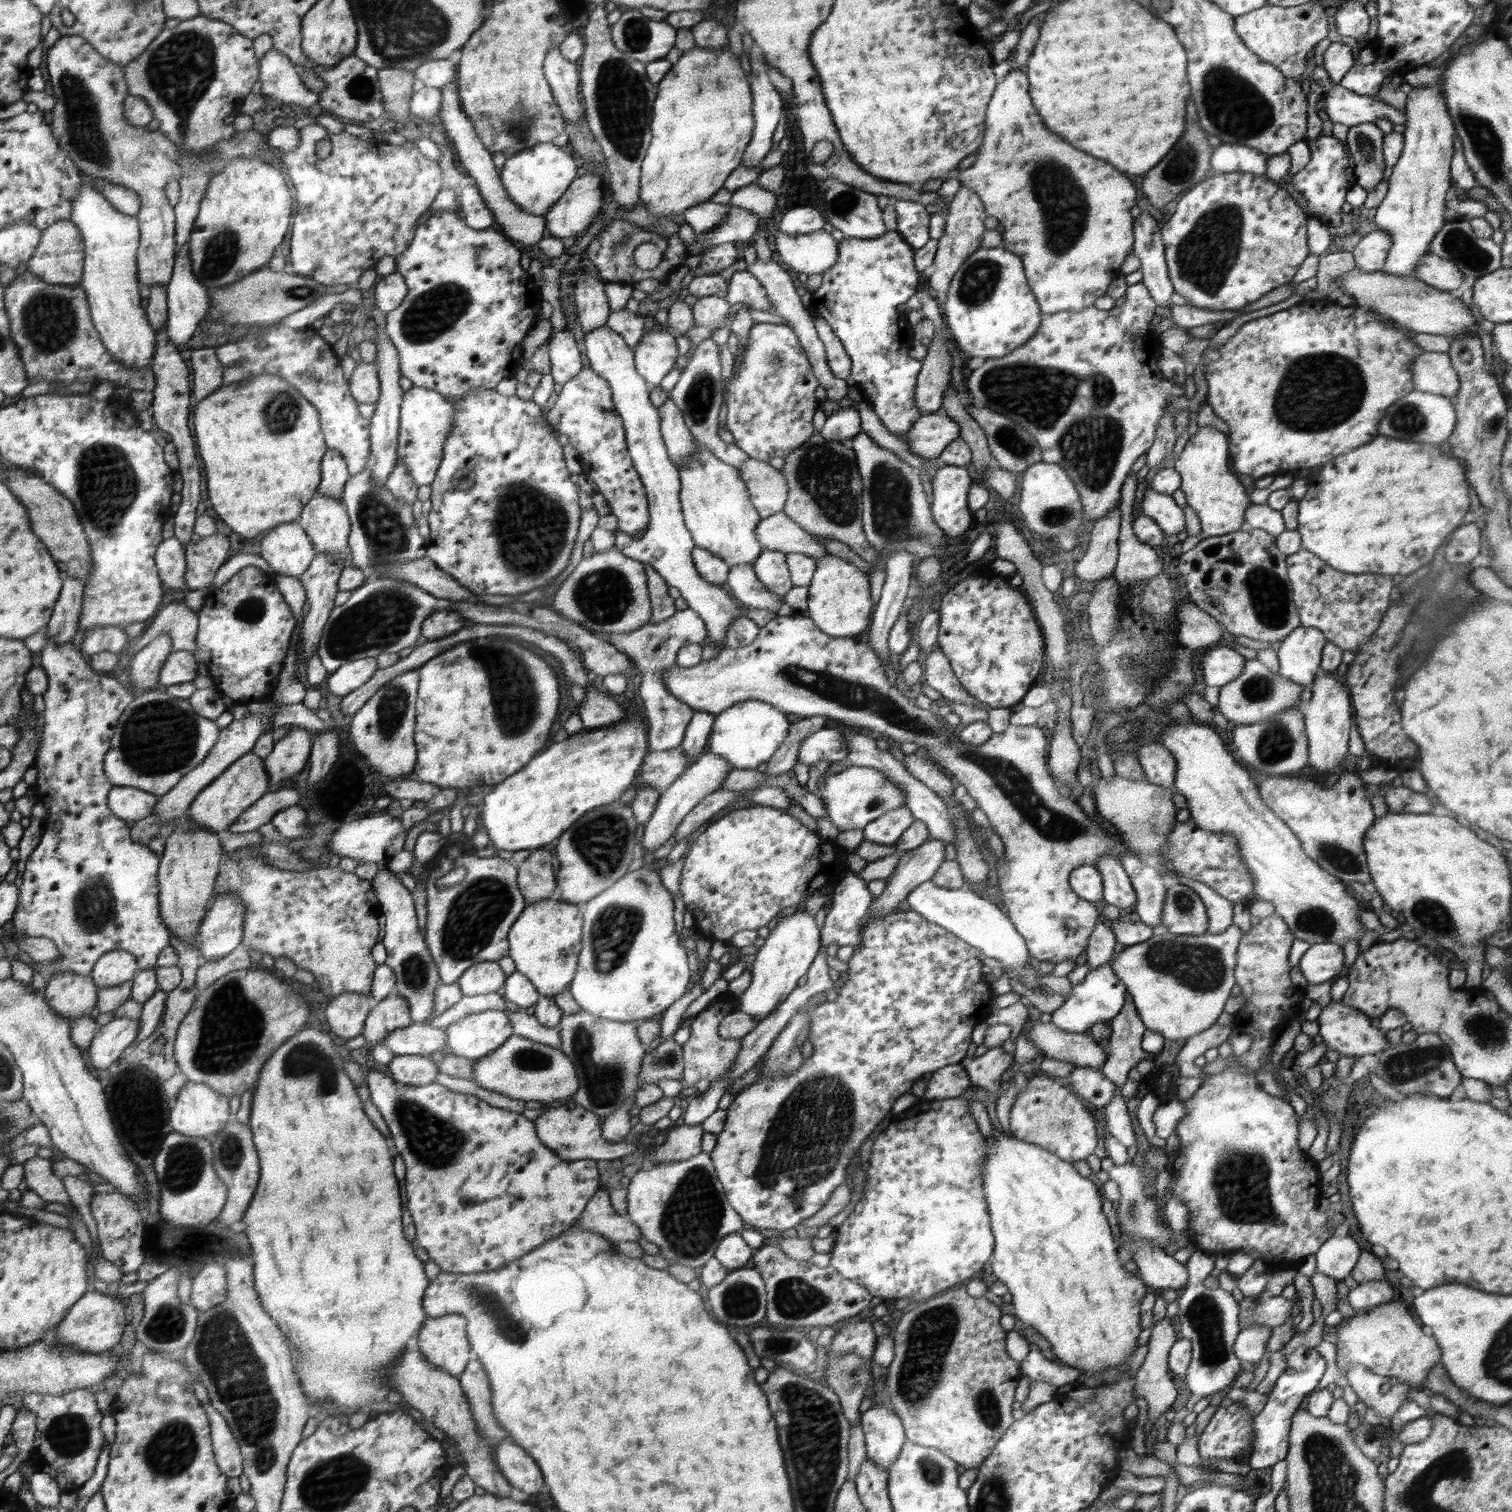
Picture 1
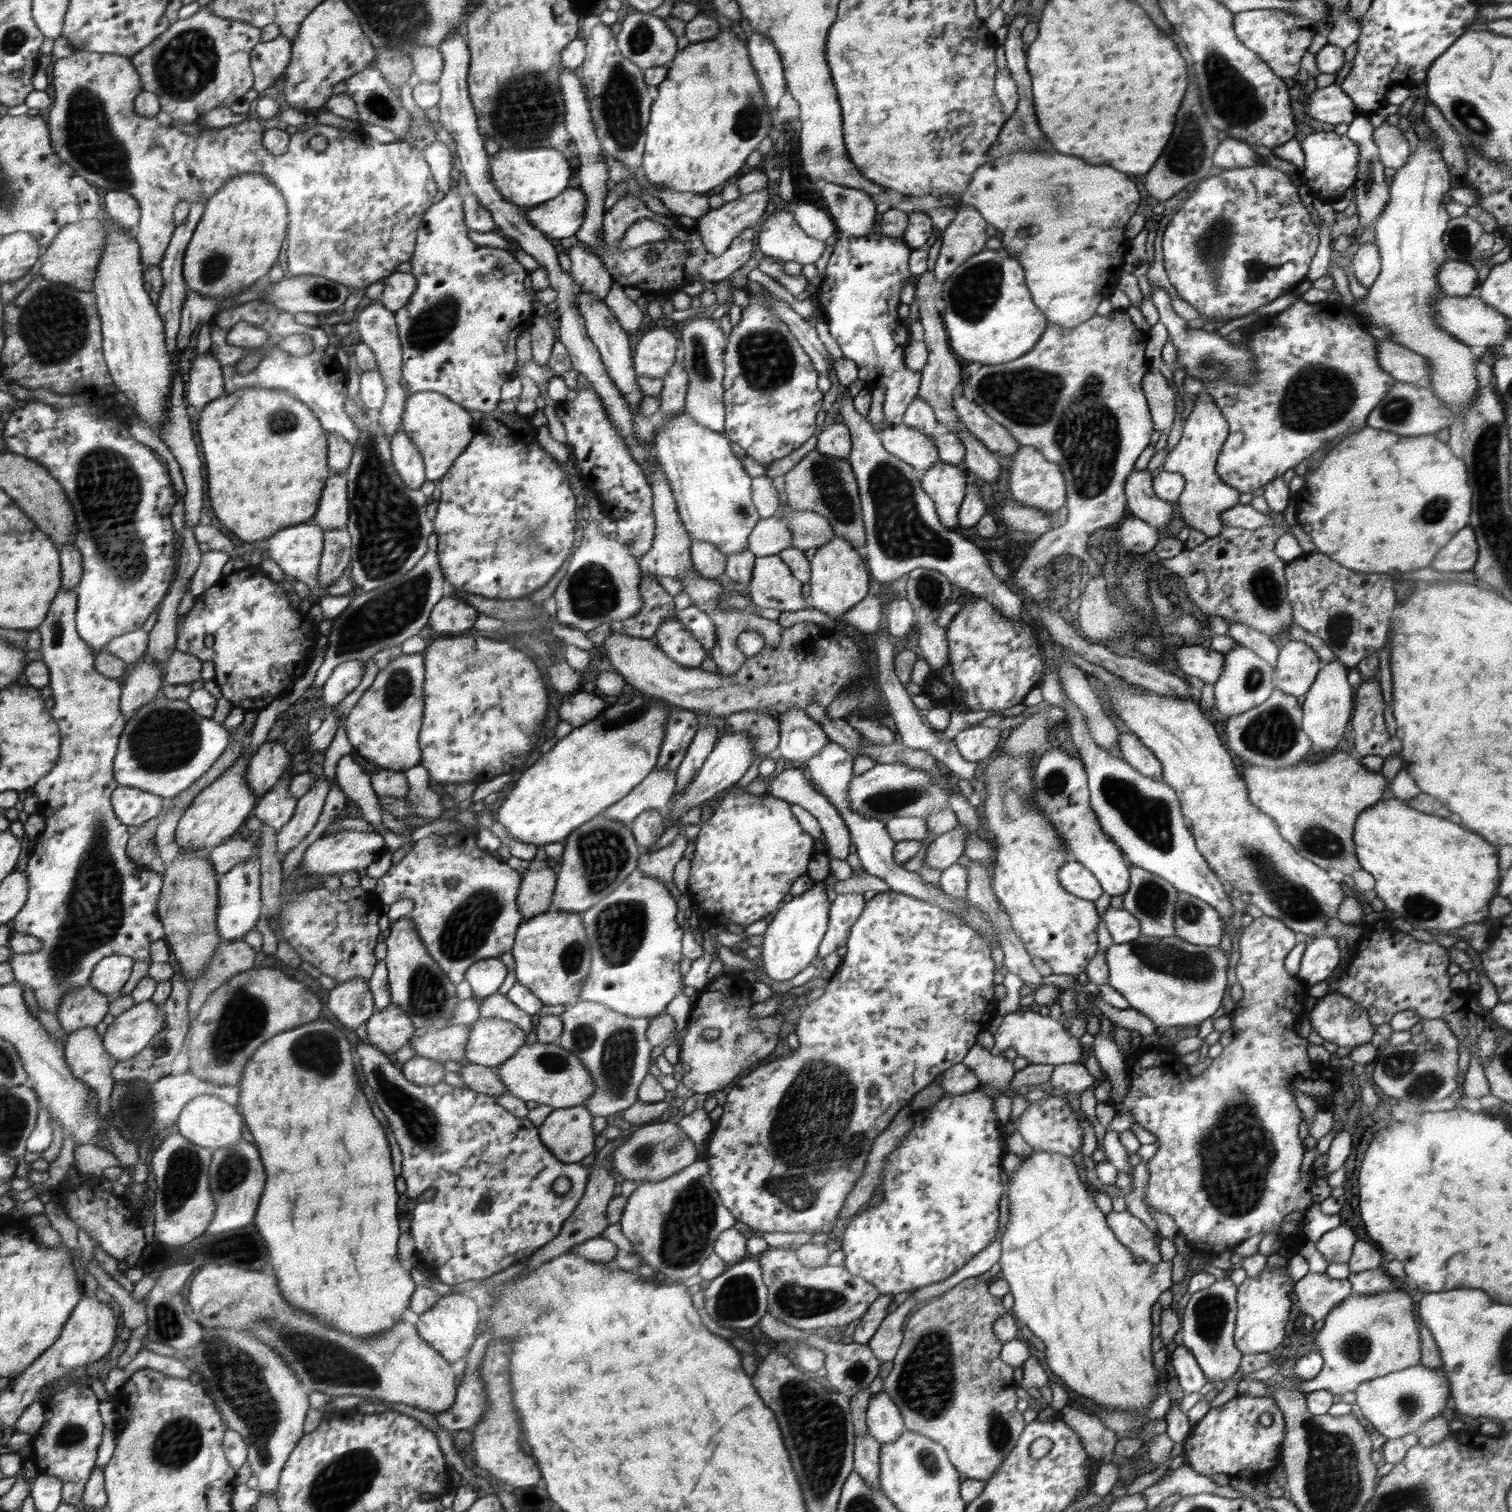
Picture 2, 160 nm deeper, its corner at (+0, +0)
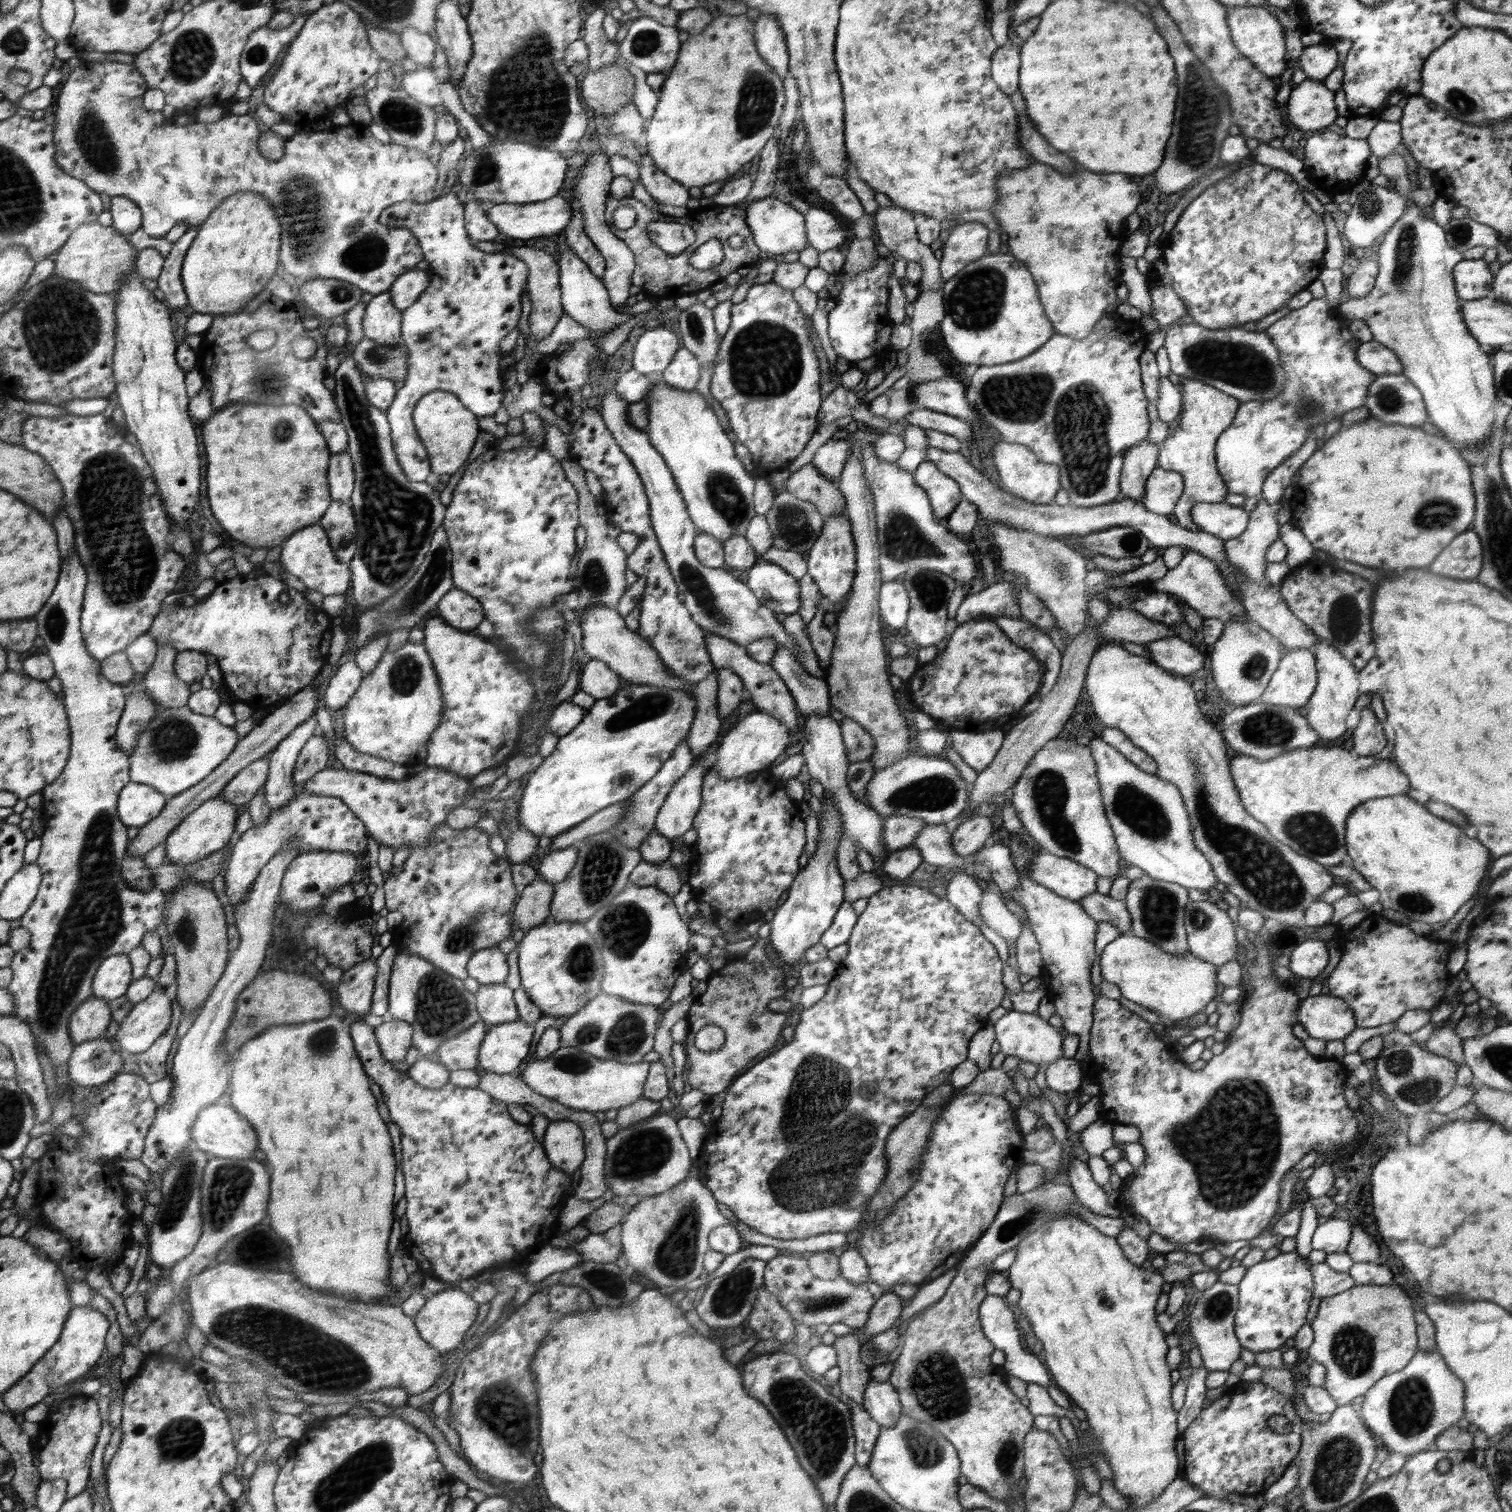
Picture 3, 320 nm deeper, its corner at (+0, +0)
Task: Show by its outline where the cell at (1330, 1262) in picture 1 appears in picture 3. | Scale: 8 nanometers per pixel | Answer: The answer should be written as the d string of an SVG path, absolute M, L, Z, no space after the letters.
M1332 1216L1316 1227L1312 1237L1312 1248L1327 1253L1344 1252L1351 1237L1351 1222Z

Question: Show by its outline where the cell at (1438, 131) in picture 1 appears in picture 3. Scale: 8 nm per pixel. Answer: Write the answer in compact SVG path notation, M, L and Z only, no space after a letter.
M1414 202L1411 206L1405 207L1400 220L1385 233L1383 238L1384 240L1380 243L1377 253L1379 273L1377 274L1374 288L1364 298L1349 298L1347 302L1338 306L1338 310L1348 319L1364 320L1371 330L1373 339L1396 353L1403 368L1401 373L1422 393L1428 420L1440 430L1439 434L1443 434L1442 436L1457 444L1457 450L1458 447L1473 448L1473 446L1479 446L1479 444L1483 444L1491 436L1491 432L1493 431L1494 418L1496 418L1496 414L1494 413L1494 398L1496 394L1495 386L1493 385L1493 370L1490 369L1490 364L1488 363L1491 356L1488 356L1487 353L1480 349L1481 344L1469 333L1468 327L1464 326L1464 320L1462 320L1462 302L1457 295L1452 273L1453 268L1463 259L1463 253L1459 253L1447 243L1445 230L1434 221L1431 213L1425 208L1420 209Z

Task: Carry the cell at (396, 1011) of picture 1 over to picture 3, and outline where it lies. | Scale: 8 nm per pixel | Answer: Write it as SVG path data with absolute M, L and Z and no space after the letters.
M386 1017L384 1022L374 1028L383 1057L392 1065L404 1066L404 1060L410 1050L412 1026L408 1022Z

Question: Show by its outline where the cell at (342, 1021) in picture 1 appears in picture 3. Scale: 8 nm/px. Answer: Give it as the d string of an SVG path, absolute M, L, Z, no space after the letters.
M374 960L362 962L342 973L337 984L338 1002L346 1011L360 1017L371 1012L377 973L378 966Z

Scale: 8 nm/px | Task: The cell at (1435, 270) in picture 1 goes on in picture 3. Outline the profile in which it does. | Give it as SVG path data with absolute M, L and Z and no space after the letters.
M1463 258L1454 268L1455 289L1461 302L1491 296L1494 274L1484 259Z

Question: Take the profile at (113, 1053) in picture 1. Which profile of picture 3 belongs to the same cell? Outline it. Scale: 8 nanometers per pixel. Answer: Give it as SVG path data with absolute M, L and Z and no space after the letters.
M157 987L150 997L132 1007L116 1030L114 1043L129 1053L145 1052L166 1033L171 1024L171 998L165 988Z

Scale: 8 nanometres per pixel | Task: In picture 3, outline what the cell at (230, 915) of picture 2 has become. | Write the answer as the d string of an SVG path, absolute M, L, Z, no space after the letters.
M297 789L290 805L282 806L282 810L271 810L269 817L262 824L254 825L243 832L240 840L232 847L224 882L226 896L230 900L230 906L234 908L234 914L235 908L247 901L263 866L291 842L295 842L299 854L311 850L366 852L366 857L359 866L358 876L361 878L368 874L366 833L367 827L363 819L352 812L343 799L310 794Z

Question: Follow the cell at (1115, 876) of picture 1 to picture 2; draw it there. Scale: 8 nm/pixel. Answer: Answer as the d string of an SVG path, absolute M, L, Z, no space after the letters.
M1062 747L1044 749L1035 768L1035 802L1044 808L1046 818L1063 838L1071 860L1080 862L1099 880L1103 892L1112 896L1124 894L1130 886L1130 866L1118 845L1107 837L1090 808L1087 772L1081 759Z

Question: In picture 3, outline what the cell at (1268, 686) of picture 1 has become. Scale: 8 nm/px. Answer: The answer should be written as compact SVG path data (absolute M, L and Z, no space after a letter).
M1248 615L1247 621L1225 622L1225 629L1214 643L1210 662L1212 678L1224 700L1246 706L1259 700L1285 654L1283 644Z

